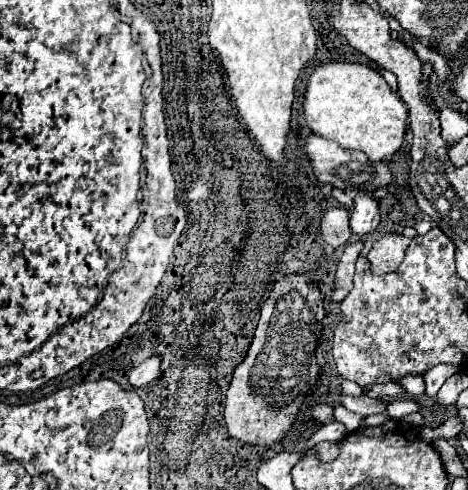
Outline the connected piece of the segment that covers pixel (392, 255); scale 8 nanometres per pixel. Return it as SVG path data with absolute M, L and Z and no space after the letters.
M389 233L377 239L377 243L373 243L373 249L367 255L371 263L371 271L375 275L387 275L395 271L401 265L409 243L411 243L409 237L395 235L395 233Z

